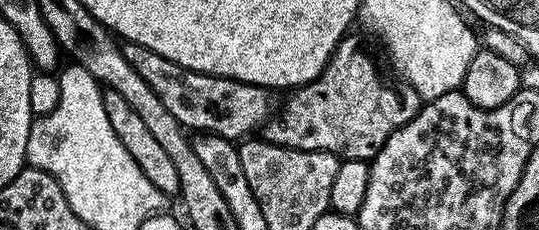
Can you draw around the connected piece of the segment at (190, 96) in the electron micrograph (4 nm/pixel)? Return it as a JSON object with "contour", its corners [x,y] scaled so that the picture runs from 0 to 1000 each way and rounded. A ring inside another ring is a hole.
{"contour":[[[232,178],[224,196],[228,257],[250,291],[258,343],[265,343],[295,413],[302,465],[345,565],[367,583],[395,583],[417,596],[429,617],[460,600],[492,548],[506,513],[518,457],[518,422],[494,370],[468,370],[456,352],[438,352],[427,335],[401,335],[369,309],[354,309],[317,257],[302,257],[295,222],[280,222],[280,204],[265,204],[249,178]]]}

